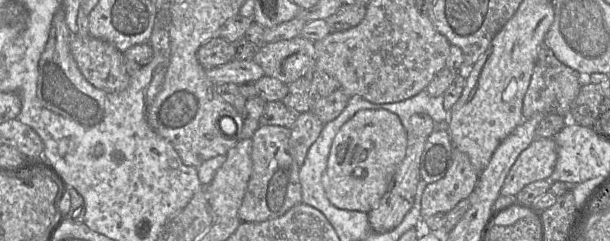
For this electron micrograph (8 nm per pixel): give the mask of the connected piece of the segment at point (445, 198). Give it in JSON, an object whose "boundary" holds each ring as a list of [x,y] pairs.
{"boundary":[[[453,145],[452,164],[446,175],[427,184],[421,198],[421,218],[448,213],[461,200],[468,198],[476,187],[479,174],[467,154]]]}

